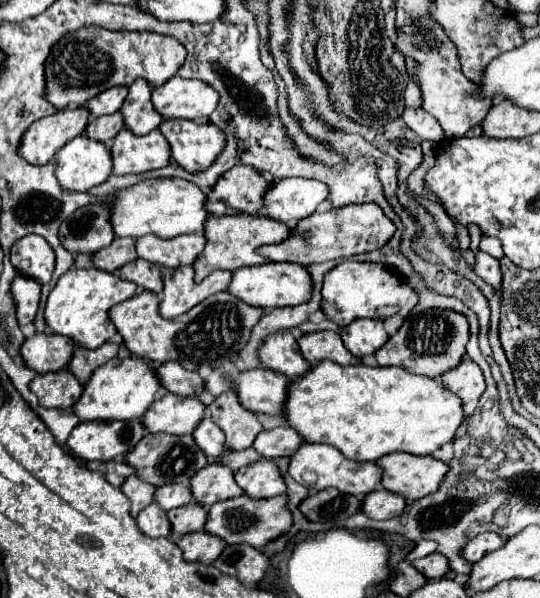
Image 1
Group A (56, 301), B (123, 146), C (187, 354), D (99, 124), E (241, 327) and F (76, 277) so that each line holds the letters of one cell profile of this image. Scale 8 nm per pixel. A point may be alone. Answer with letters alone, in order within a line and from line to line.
A F
B
C E
D

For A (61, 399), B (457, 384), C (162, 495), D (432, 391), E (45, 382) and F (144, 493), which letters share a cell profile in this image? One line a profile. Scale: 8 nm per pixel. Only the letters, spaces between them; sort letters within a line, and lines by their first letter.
A E
B
C
D
F

